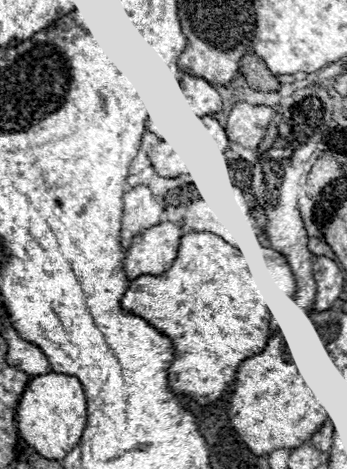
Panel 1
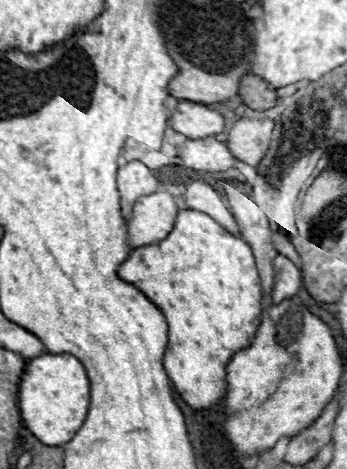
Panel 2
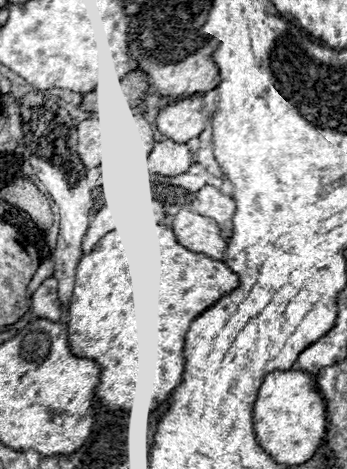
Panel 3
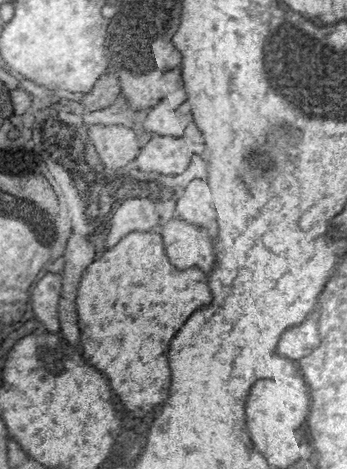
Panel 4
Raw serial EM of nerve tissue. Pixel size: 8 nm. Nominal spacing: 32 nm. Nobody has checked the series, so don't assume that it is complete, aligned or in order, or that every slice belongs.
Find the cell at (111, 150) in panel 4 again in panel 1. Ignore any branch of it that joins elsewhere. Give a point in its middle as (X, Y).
(246, 125)

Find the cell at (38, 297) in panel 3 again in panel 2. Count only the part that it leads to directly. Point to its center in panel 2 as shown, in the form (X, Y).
(286, 280)

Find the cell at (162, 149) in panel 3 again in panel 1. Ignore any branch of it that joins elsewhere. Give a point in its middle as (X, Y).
(170, 158)

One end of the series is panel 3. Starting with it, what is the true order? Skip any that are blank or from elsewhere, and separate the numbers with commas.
3, 2, 1, 4

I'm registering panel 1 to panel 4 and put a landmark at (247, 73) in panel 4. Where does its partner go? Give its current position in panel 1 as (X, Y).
(86, 95)

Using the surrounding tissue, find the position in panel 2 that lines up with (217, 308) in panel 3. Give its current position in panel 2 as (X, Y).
(141, 300)

